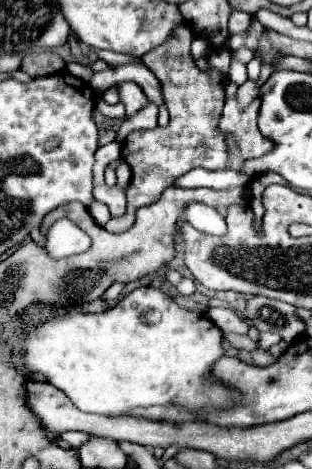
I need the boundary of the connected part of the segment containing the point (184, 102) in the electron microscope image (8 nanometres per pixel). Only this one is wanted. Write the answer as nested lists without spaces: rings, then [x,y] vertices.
[[[177,26],[177,34],[165,42],[165,46],[157,46],[141,58],[141,62],[157,76],[163,90],[165,106],[171,114],[171,120],[165,128],[157,126],[153,130],[135,130],[131,132],[121,150],[121,158],[131,166],[133,178],[127,190],[127,212],[121,218],[111,218],[105,228],[109,232],[123,232],[133,226],[135,210],[147,206],[159,196],[165,188],[173,186],[173,180],[193,168],[205,170],[225,170],[229,168],[229,146],[225,142],[225,132],[219,130],[219,118],[223,112],[223,86],[227,78],[211,70],[211,74],[201,72],[191,54],[189,54],[189,26]]]

